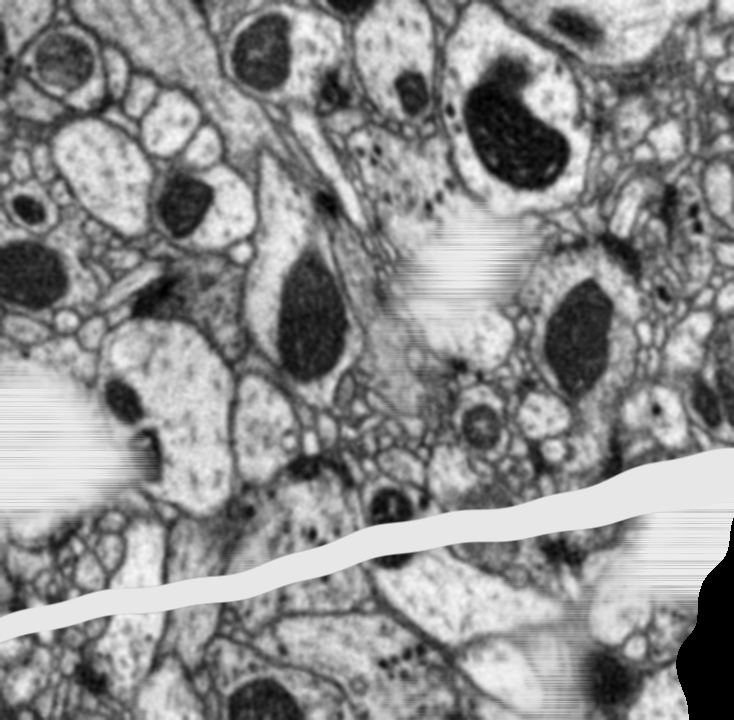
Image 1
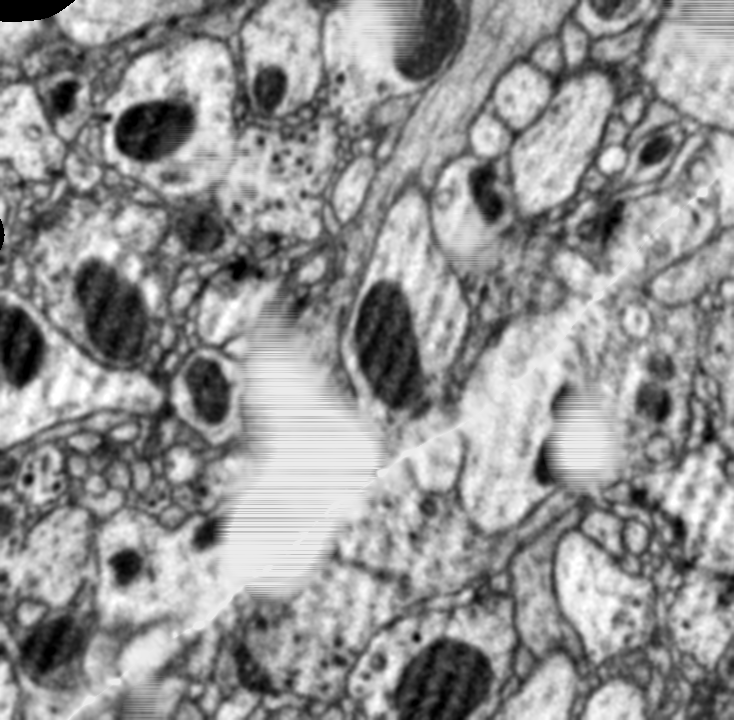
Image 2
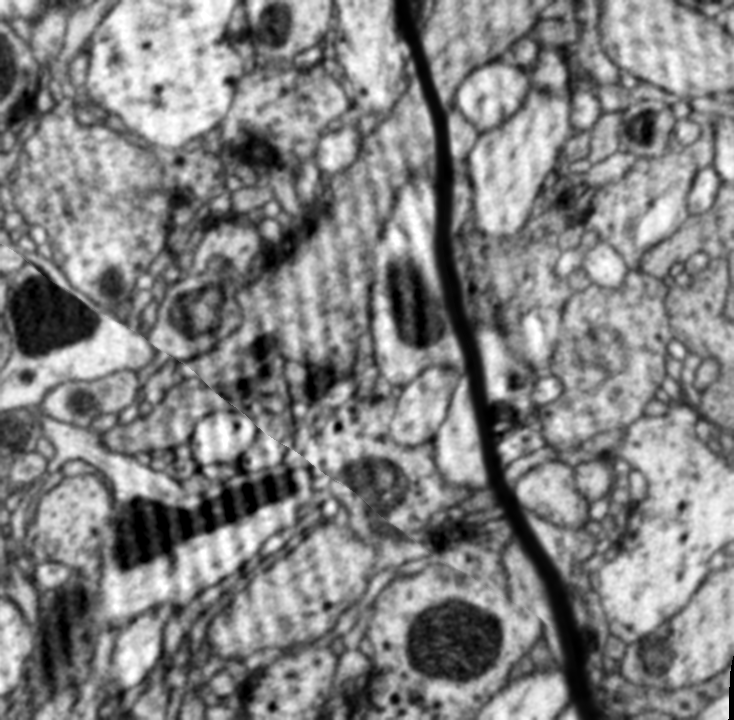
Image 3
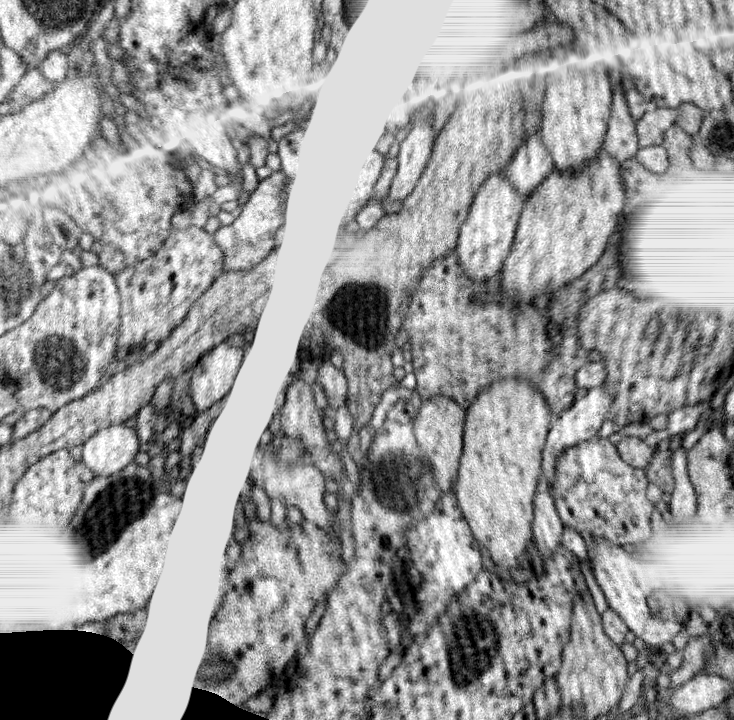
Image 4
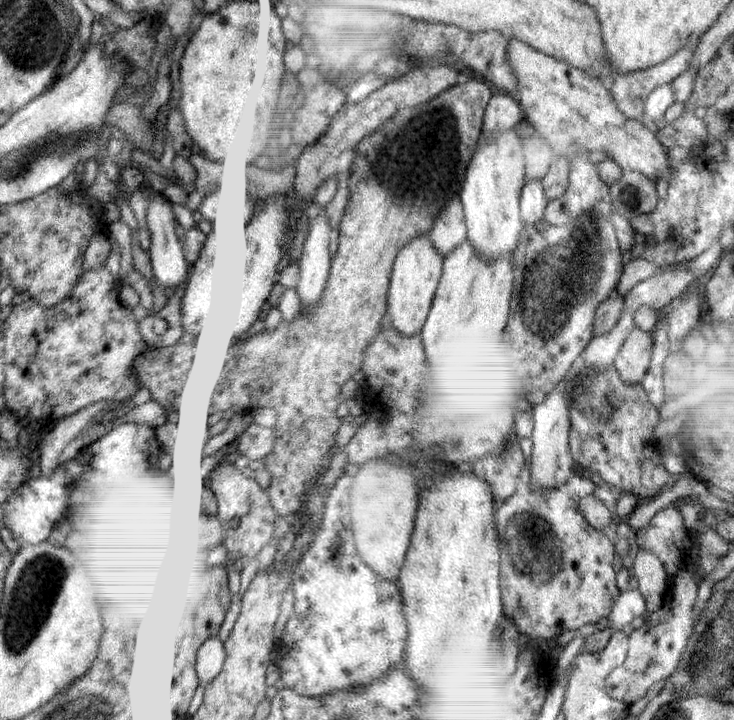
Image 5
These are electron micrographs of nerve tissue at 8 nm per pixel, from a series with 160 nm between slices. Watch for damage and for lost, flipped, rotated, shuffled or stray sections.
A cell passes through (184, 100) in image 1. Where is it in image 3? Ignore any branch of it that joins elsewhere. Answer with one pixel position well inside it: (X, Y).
(494, 92)

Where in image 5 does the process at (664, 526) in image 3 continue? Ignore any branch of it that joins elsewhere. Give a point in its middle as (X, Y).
(652, 654)

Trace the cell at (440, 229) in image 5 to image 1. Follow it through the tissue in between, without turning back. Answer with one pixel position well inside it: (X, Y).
(204, 150)

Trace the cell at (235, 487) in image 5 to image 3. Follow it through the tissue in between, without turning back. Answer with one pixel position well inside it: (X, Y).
(269, 449)

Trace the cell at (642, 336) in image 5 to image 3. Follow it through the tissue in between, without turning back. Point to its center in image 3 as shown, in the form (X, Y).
(604, 266)

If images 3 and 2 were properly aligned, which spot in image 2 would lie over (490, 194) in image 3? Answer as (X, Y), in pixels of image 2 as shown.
(511, 217)

